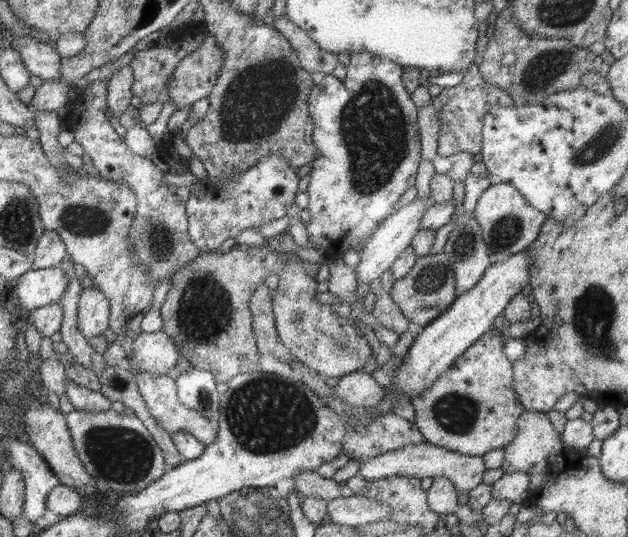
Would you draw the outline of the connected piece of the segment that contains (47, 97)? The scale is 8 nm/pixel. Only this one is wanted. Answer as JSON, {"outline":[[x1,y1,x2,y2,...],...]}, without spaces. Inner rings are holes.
{"outline":[[45,80,41,87,37,88,33,99,28,107,33,111,40,112,61,112,64,105,69,102,67,93,70,84,63,80]]}

